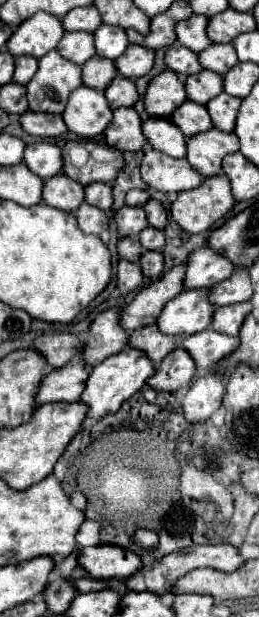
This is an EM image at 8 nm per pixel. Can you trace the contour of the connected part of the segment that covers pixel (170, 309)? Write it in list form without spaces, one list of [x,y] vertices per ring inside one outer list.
[[[183,290],[165,304],[157,318],[157,328],[167,336],[191,336],[203,332],[213,316],[215,306],[205,302],[207,290]]]

